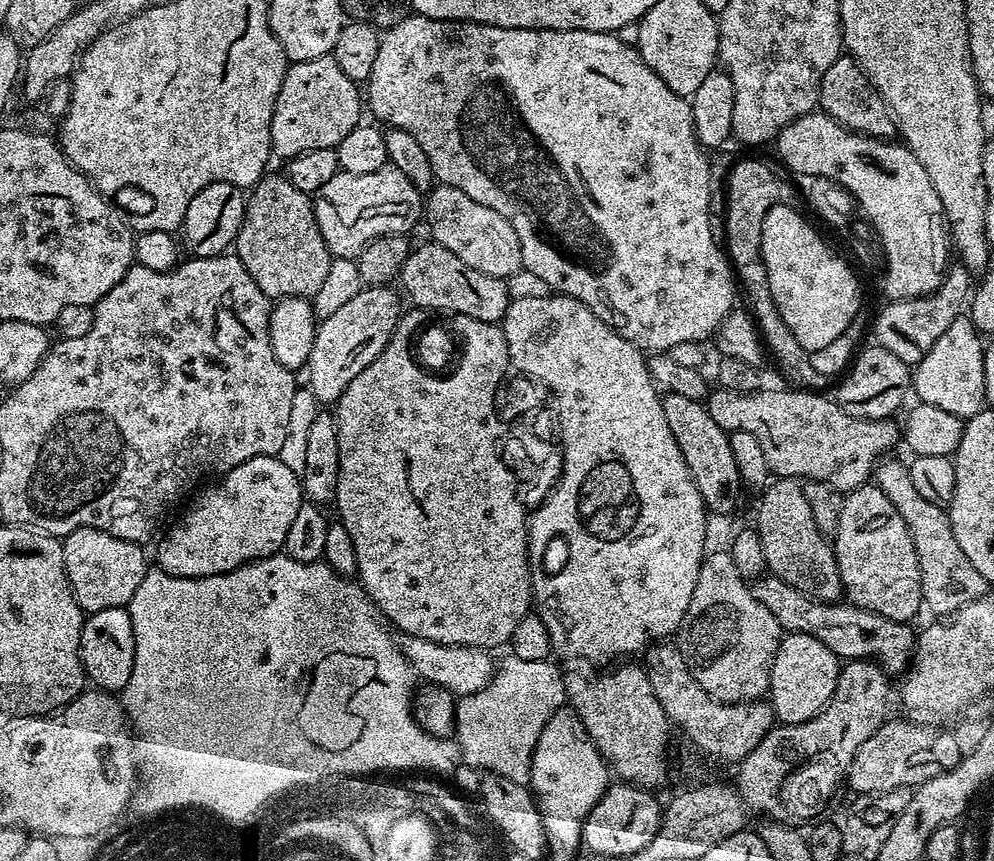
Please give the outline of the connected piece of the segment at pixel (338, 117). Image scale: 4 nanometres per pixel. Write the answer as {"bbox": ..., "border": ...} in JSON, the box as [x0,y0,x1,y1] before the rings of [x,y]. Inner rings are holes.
{"bbox":[270,55,362,158],"border":[[[332,55],[310,62],[289,63],[270,126],[273,153],[277,157],[291,158],[310,150],[336,149],[342,138],[346,138],[346,134],[362,120],[362,92],[356,88],[359,88],[357,81],[342,74]]]}

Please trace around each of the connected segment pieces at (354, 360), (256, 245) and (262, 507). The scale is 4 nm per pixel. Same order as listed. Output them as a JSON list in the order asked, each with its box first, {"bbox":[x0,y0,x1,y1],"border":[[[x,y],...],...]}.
[{"bbox":[306,286,402,405],"border":[[[388,286],[361,287],[350,302],[343,303],[334,314],[317,323],[314,346],[310,346],[310,358],[306,365],[309,372],[306,387],[312,392],[317,405],[335,405],[346,386],[350,386],[359,372],[382,354],[402,315],[401,297],[396,297],[392,290]]]},{"bbox":[234,174,334,298],"border":[[[265,174],[247,193],[234,255],[246,266],[246,274],[258,282],[258,290],[269,298],[311,298],[330,270],[334,257],[316,226],[312,202],[313,197],[298,190],[284,174]]]},{"bbox":[156,456,302,578],"border":[[[255,456],[223,473],[222,480],[224,484],[210,485],[189,506],[188,513],[165,534],[164,541],[156,548],[159,571],[182,578],[206,578],[226,574],[252,560],[277,555],[283,549],[286,534],[302,503],[301,477],[282,463],[279,456]]]}]

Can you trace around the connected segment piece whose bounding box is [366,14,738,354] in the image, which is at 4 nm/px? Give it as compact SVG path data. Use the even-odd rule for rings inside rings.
M408 14L400 19L393 28L387 29L381 35L378 59L374 61L374 68L370 70L366 87L368 87L368 92L366 88L366 108L367 111L368 108L372 111L371 119L388 128L397 128L408 132L410 138L414 138L414 142L418 142L418 146L422 146L426 158L430 158L430 166L439 183L454 186L454 190L462 190L462 194L474 198L474 202L482 202L482 206L490 206L490 210L498 210L498 214L502 214L502 218L506 218L506 222L510 222L510 226L514 226L514 234L518 234L518 242L522 250L523 268L530 270L530 274L538 274L538 278L545 280L546 286L550 286L553 293L569 296L582 302L599 320L609 324L618 335L626 338L636 348L648 354L664 354L674 346L678 346L678 342L707 341L707 336L711 332L713 335L719 329L720 323L728 317L729 312L737 303L738 284L734 279L733 269L730 267L725 249L718 243L717 233L716 236L712 233L712 168L708 165L709 153L701 148L700 143L696 140L692 105L685 97L674 94L674 90L670 90L670 86L666 86L666 82L662 82L662 78L658 78L658 74L654 74L654 70L650 70L650 66L646 66L646 62L635 47L620 42L613 33L591 32L590 30L550 30L549 28L503 28L489 24L475 24L469 20L435 20Z

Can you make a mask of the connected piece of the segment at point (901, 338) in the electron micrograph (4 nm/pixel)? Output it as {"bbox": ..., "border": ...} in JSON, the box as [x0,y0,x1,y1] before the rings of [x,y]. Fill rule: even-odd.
{"bbox":[870,266,974,366],"border":[[[956,266],[945,276],[944,281],[935,288],[929,296],[918,296],[914,300],[894,300],[885,303],[885,308],[876,316],[876,325],[871,325],[870,332],[876,335],[875,343],[879,347],[890,350],[890,354],[894,354],[894,358],[902,358],[902,362],[906,362],[910,366],[920,363],[920,359],[930,350],[930,346],[934,346],[934,342],[938,342],[938,338],[946,330],[946,326],[950,326],[950,322],[954,322],[954,318],[961,315],[960,308],[969,303],[970,289],[973,287],[974,281],[967,268]]]}

